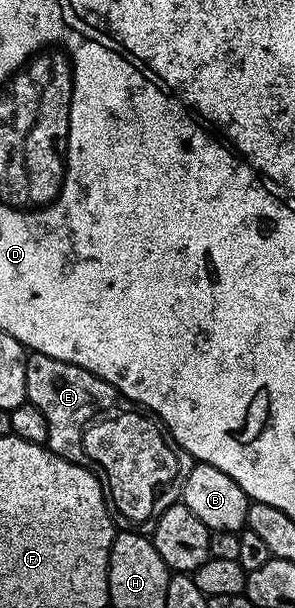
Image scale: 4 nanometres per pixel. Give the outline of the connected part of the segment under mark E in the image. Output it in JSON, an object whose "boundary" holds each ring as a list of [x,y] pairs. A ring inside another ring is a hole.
{"boundary":[[[31,352],[27,356],[24,383],[26,384],[26,401],[40,407],[44,419],[48,419],[48,439],[46,440],[48,448],[56,455],[86,469],[86,457],[80,451],[78,437],[88,437],[90,455],[96,457],[96,461],[100,461],[110,475],[110,483],[108,487],[102,489],[102,494],[106,496],[106,506],[115,526],[124,523],[124,531],[127,533],[153,534],[154,522],[158,520],[158,517],[164,515],[168,507],[179,504],[184,479],[188,479],[186,469],[184,473],[178,475],[178,467],[182,467],[182,459],[174,459],[168,453],[170,445],[164,443],[164,437],[158,437],[158,433],[150,425],[154,414],[129,401],[116,387],[112,387],[104,379],[84,371],[84,367],[76,367],[60,359],[52,359],[43,353]]]}

